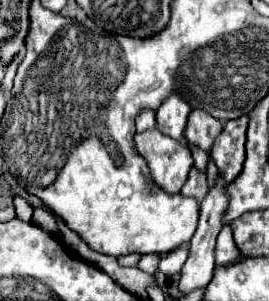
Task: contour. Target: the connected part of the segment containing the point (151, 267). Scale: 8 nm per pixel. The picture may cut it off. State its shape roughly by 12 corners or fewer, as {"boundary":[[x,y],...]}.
{"boundary":[[157,254],[141,257],[137,267],[150,275],[158,269]]}

